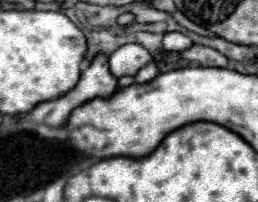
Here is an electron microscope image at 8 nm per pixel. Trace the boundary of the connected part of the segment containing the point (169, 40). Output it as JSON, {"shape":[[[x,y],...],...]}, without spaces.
{"shape":[[[169,32],[163,38],[163,50],[167,52],[183,52],[193,46],[193,40],[183,32]]]}

